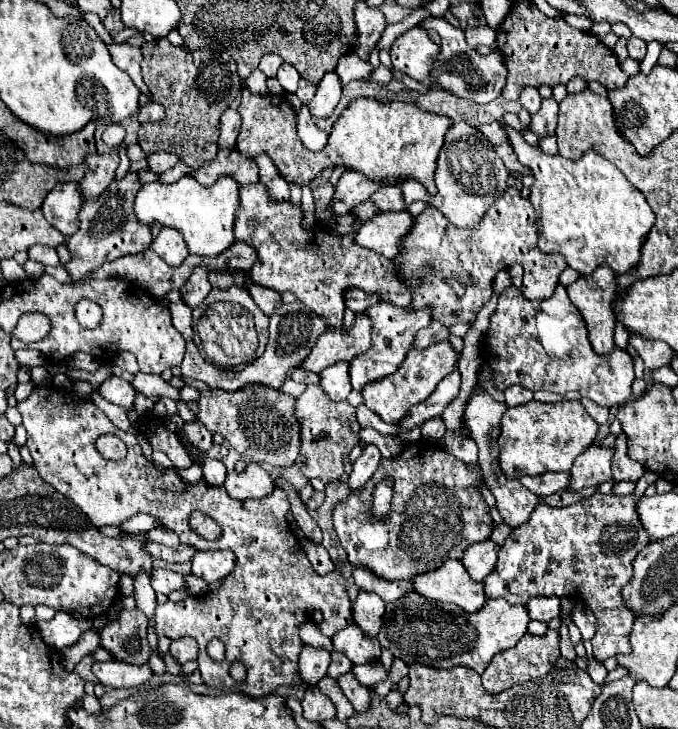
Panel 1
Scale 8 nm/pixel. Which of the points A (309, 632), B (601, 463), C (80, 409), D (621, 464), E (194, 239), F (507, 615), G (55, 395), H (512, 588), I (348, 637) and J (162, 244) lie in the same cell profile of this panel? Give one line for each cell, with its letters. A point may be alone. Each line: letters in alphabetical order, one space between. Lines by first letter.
A
B
C G
D
E
F
H
I
J

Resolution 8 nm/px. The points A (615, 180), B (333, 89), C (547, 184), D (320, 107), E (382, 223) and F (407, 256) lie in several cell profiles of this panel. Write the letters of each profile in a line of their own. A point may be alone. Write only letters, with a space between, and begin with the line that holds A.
A C
B D
E
F

